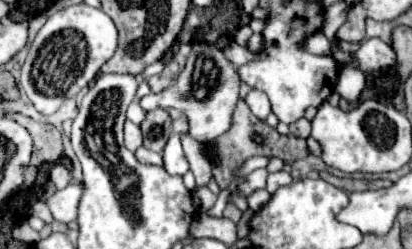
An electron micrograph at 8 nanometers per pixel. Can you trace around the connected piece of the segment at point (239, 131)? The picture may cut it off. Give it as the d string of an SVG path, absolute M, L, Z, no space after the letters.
M239 100L237 108L233 112L231 128L221 138L217 138L217 142L213 142L211 146L213 146L215 154L217 154L217 162L213 164L213 178L217 180L217 184L221 188L225 188L231 182L231 176L235 174L237 166L241 162L245 162L249 156L277 156L277 158L281 158L285 162L295 162L295 160L299 160L299 158L309 154L309 148L307 148L305 140L299 140L293 134L281 136L275 128L271 128L263 120L255 118L251 114L249 106L243 100Z

